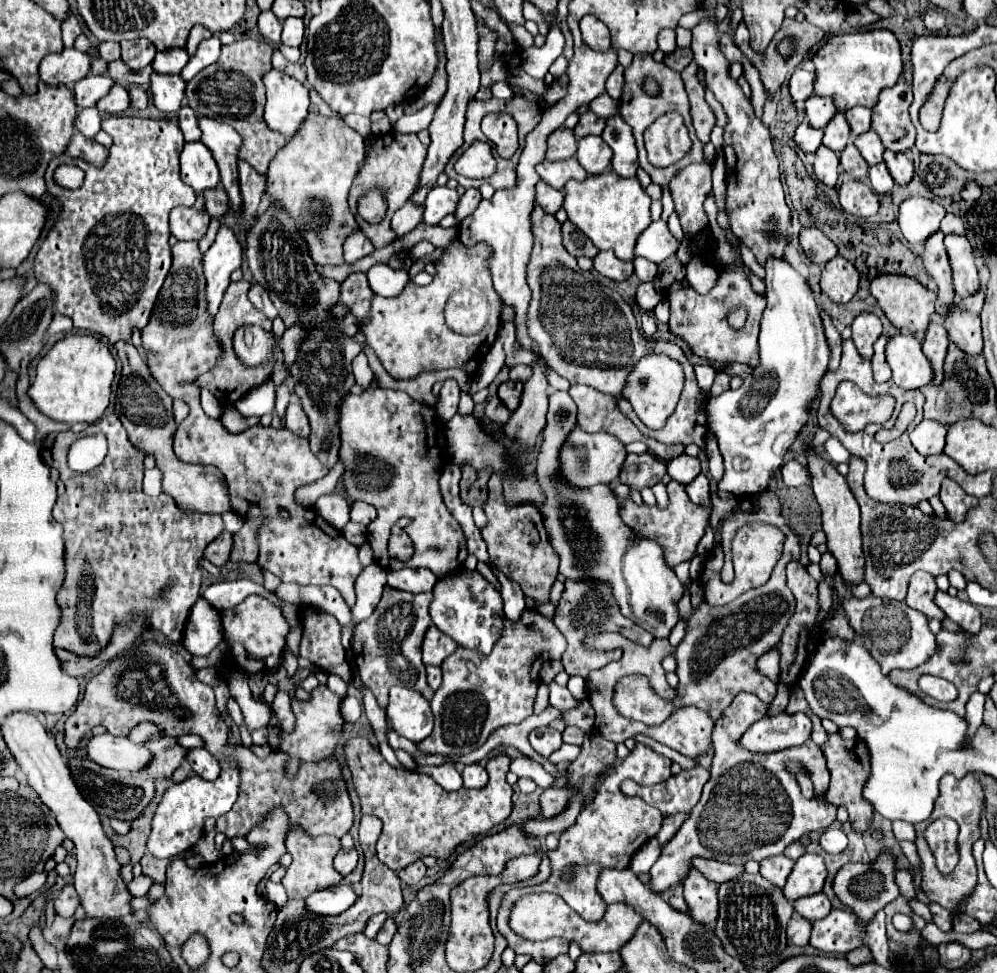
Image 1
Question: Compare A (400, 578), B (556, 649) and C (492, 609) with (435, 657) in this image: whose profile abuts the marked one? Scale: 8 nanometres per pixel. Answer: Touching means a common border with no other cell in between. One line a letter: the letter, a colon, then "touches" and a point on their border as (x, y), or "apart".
A: apart
B: touches (449, 655)
C: touches (445, 633)

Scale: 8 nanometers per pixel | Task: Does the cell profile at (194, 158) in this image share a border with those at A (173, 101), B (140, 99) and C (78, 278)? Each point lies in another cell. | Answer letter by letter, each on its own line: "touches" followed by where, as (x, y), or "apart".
A: apart
B: apart
C: touches (180, 171)

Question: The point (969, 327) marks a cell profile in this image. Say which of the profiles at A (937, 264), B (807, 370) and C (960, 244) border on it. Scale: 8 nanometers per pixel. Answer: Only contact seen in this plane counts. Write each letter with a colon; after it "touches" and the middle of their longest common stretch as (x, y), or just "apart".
A: touches (951, 305)
B: apart
C: touches (969, 295)

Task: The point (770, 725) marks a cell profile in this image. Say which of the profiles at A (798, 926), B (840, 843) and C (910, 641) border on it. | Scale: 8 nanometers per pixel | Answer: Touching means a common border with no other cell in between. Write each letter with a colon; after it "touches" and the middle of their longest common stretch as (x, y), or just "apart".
A: apart
B: apart
C: apart

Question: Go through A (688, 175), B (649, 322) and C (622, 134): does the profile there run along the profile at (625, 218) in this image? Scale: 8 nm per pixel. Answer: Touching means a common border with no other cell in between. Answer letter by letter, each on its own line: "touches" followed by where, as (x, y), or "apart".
A: apart
B: apart
C: touches (620, 174)

